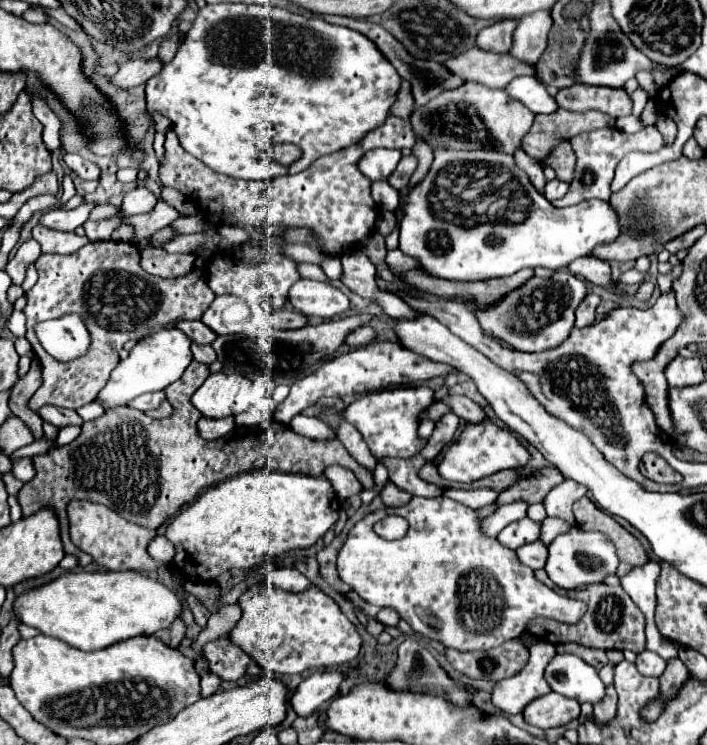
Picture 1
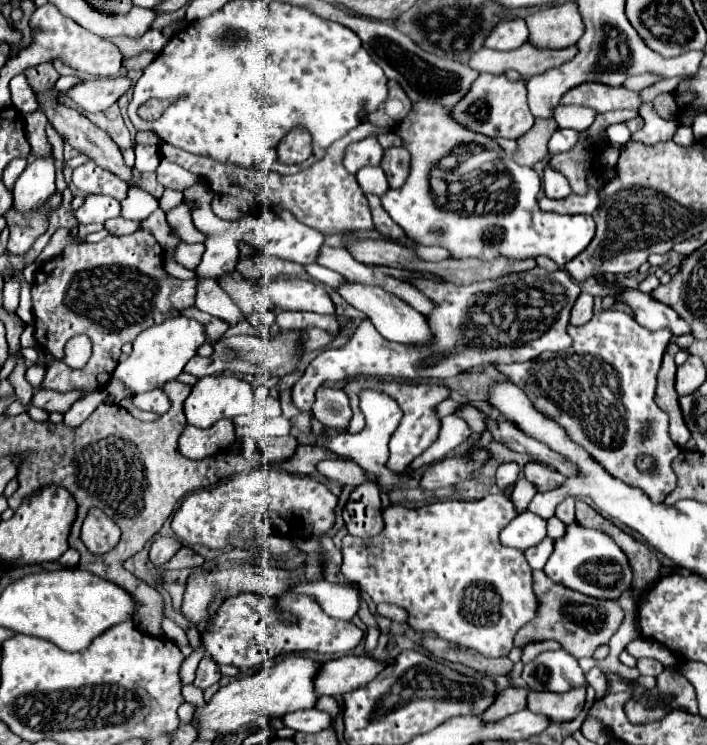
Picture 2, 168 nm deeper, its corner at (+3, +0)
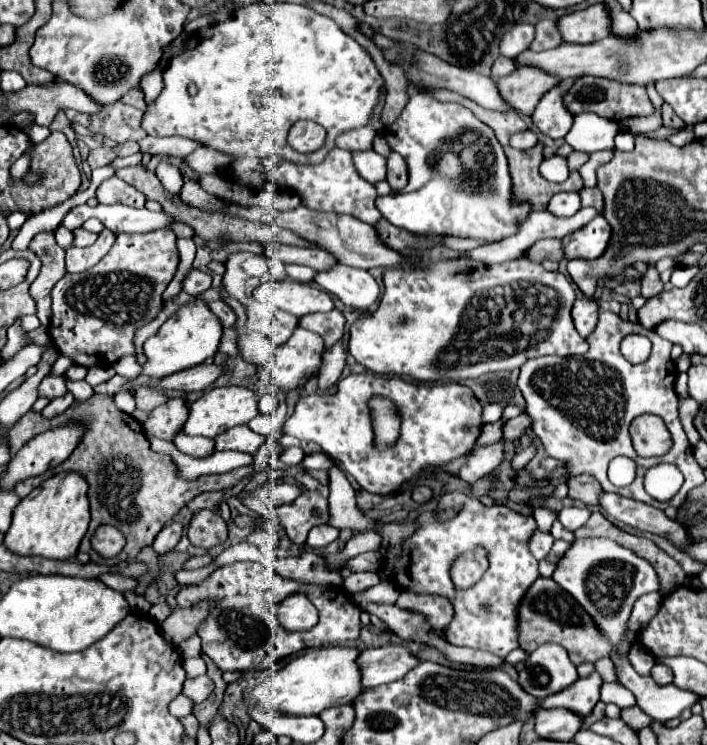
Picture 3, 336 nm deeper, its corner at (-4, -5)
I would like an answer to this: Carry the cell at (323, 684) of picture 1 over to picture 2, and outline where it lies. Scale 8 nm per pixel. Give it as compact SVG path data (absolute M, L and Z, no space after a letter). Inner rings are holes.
M342 656L330 660L322 666L322 672L316 678L316 690L324 696L340 696L344 692L366 686L372 678L386 668L386 662L372 656Z

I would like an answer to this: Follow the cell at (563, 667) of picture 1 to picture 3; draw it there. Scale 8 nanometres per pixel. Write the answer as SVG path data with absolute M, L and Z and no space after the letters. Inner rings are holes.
M553 643L537 647L529 655L527 667L519 671L519 685L537 699L559 693L577 679L577 667L569 661L567 651Z

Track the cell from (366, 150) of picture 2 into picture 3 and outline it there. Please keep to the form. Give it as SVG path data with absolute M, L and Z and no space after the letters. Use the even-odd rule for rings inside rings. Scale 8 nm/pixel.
M367 125L367 127L359 127L355 131L347 131L337 139L337 145L341 149L347 151L365 151L365 149L373 149L373 139L375 139L377 131L375 127Z

